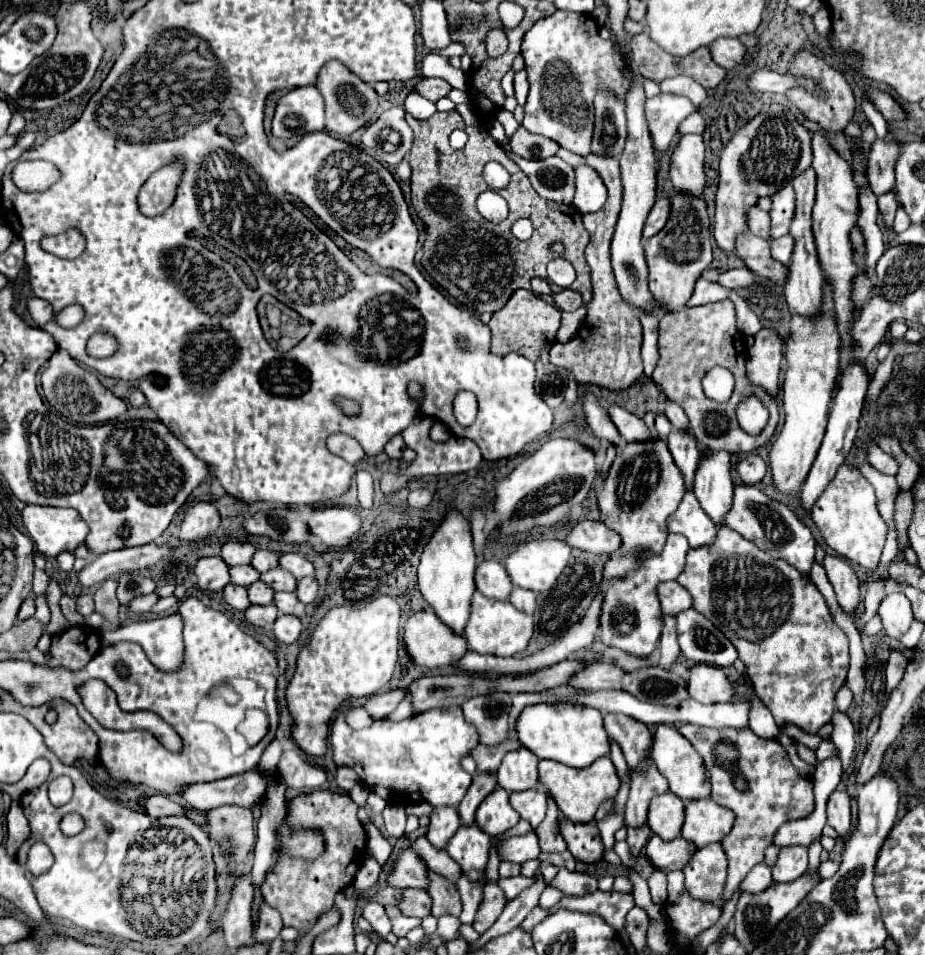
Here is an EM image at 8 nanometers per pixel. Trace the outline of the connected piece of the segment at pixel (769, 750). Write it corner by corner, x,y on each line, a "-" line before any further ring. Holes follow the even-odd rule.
682,725
678,731
704,757
712,781
712,799
736,813
732,833
722,839
722,847
728,857
728,879
724,893
724,901
728,901
748,871
756,863
764,861
764,849
772,843
776,829
786,821
808,817
814,811
812,781
798,773
784,747
776,739
762,739
754,735
750,727
712,729
700,725
-
722,745
732,745
738,753
738,759
722,759
718,755
718,747

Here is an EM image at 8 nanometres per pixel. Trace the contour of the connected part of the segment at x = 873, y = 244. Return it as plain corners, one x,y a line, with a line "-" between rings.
864,189
862,191
862,215
860,215
860,229
866,241
866,265
868,265
868,275
870,279
874,279
874,265
876,261
882,257
884,253
884,237
882,237
882,229
878,225
879,210
877,205
877,197
870,191

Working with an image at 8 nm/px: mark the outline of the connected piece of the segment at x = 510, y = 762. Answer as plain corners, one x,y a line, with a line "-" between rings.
526,747
510,751
496,771
498,785
506,791
526,791
538,785
538,757

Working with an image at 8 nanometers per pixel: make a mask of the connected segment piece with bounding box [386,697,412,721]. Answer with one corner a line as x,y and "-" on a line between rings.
404,697
402,701
400,701
400,705
386,717
386,719
390,719
390,721
402,721
402,719
406,719
406,717
410,717
412,715
412,707
408,707
408,697

